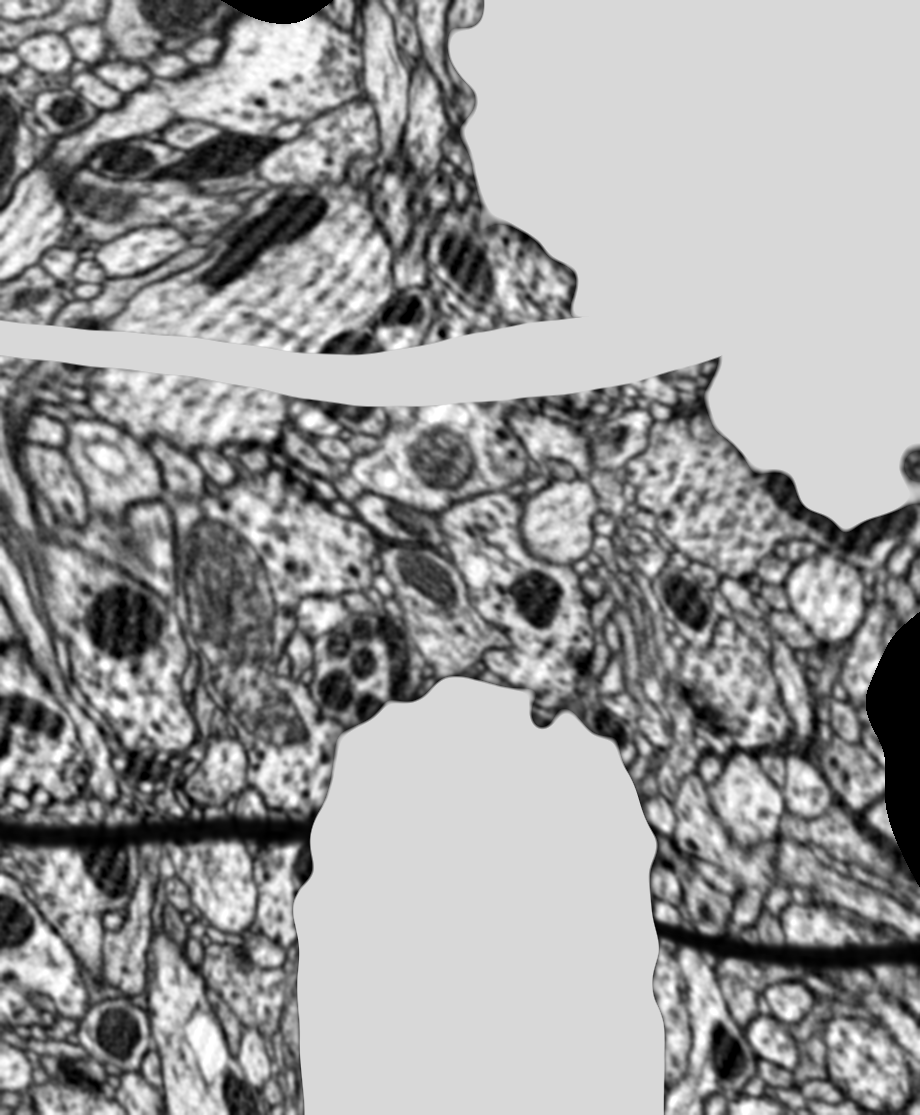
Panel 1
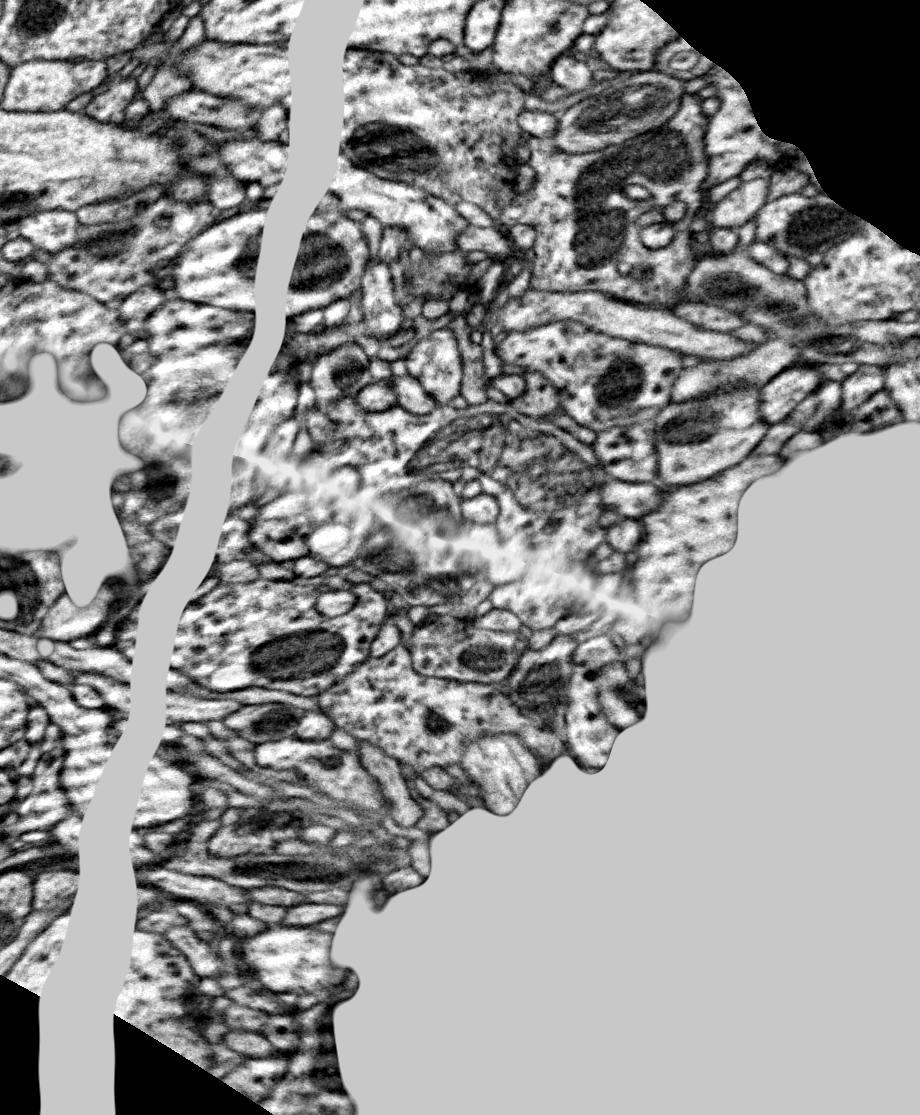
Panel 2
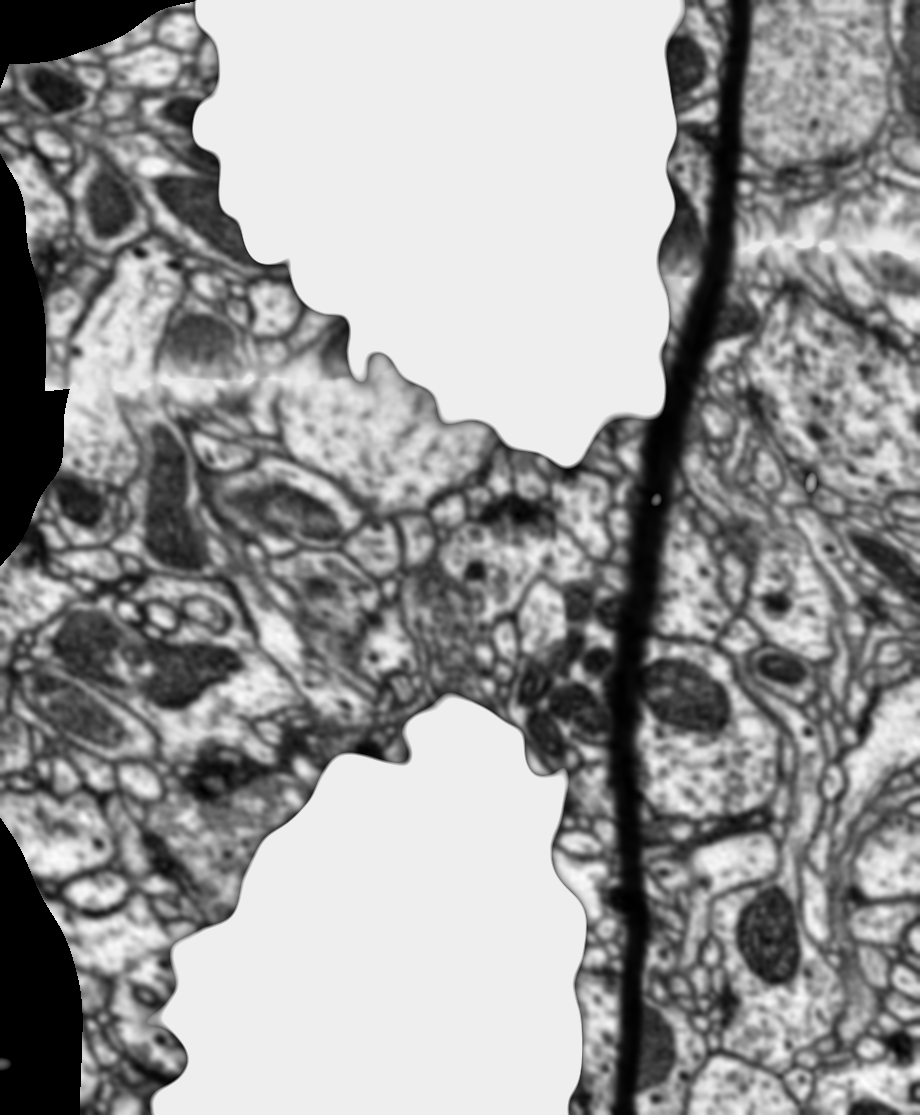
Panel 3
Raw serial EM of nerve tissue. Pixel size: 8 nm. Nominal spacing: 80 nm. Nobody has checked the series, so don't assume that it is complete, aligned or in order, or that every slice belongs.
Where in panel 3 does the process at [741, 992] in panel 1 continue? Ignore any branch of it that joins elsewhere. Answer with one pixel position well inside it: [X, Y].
[874, 967]

